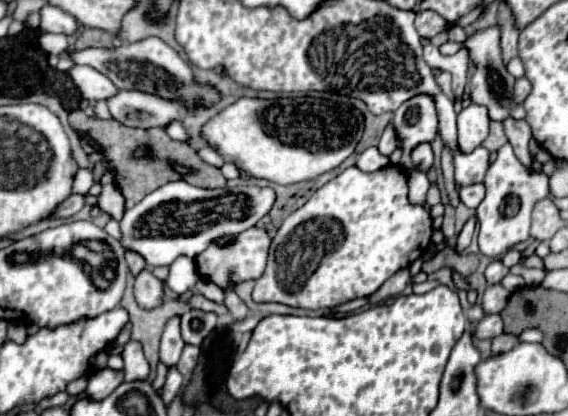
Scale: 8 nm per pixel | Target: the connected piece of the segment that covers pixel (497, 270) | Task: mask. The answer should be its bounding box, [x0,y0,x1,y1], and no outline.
[486,261,510,285]

